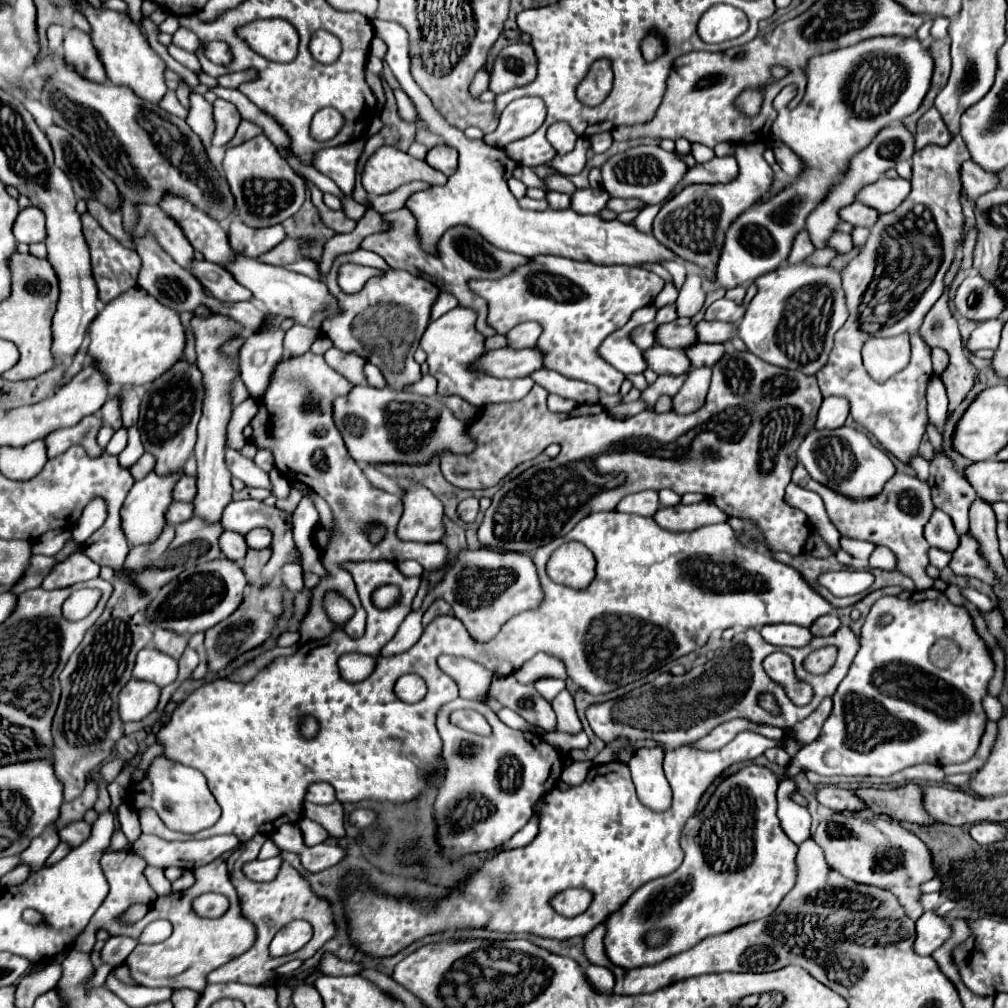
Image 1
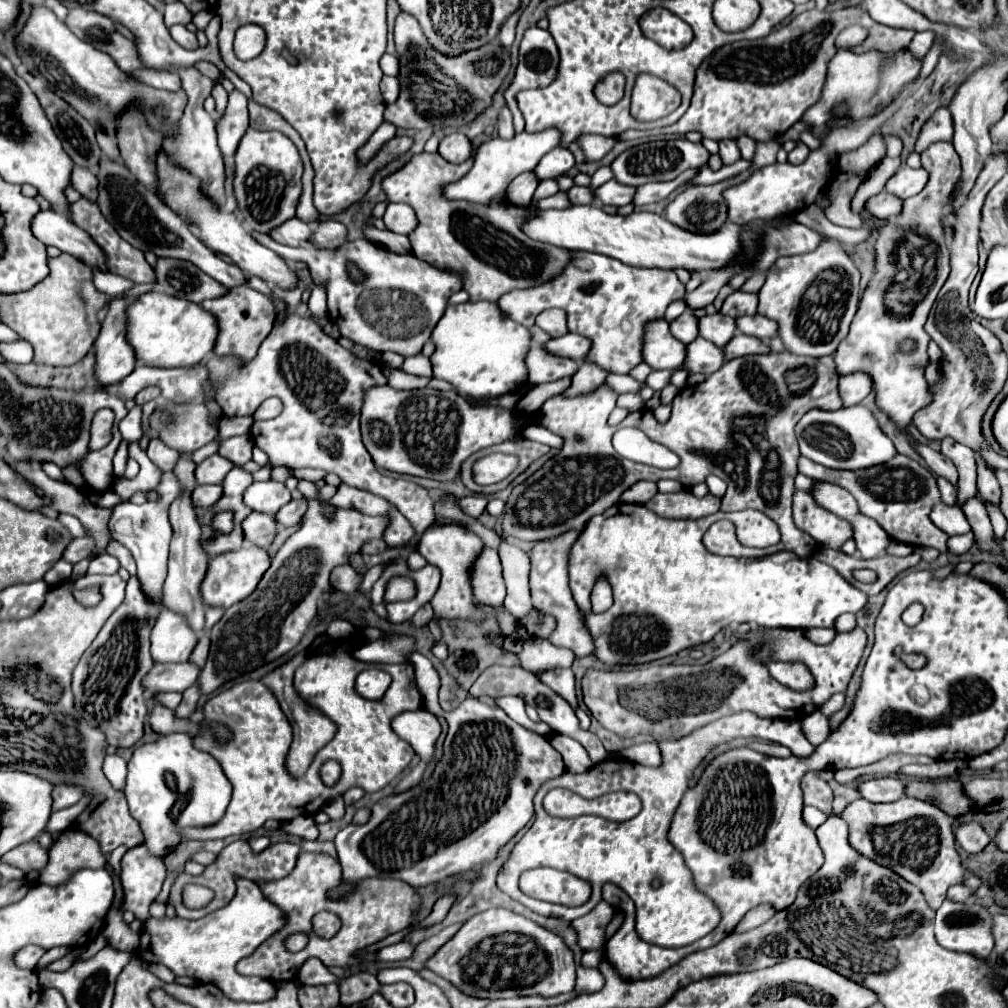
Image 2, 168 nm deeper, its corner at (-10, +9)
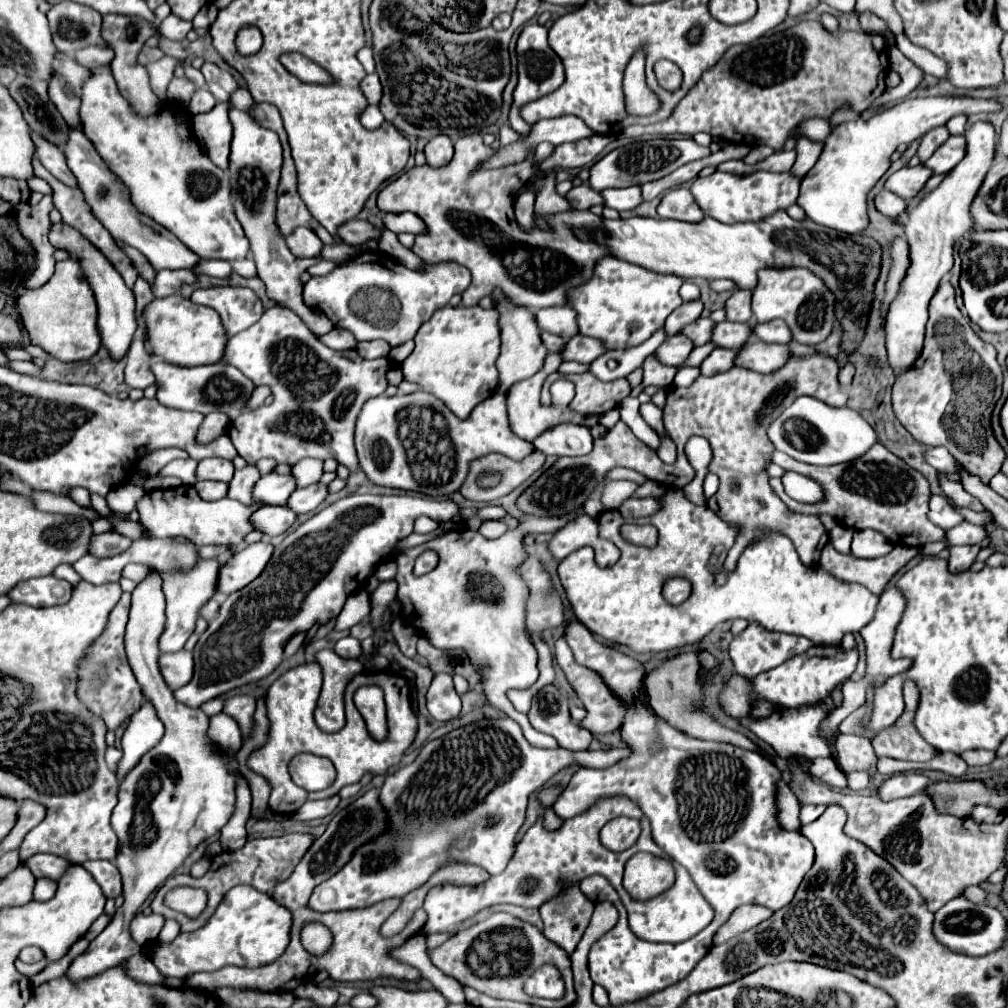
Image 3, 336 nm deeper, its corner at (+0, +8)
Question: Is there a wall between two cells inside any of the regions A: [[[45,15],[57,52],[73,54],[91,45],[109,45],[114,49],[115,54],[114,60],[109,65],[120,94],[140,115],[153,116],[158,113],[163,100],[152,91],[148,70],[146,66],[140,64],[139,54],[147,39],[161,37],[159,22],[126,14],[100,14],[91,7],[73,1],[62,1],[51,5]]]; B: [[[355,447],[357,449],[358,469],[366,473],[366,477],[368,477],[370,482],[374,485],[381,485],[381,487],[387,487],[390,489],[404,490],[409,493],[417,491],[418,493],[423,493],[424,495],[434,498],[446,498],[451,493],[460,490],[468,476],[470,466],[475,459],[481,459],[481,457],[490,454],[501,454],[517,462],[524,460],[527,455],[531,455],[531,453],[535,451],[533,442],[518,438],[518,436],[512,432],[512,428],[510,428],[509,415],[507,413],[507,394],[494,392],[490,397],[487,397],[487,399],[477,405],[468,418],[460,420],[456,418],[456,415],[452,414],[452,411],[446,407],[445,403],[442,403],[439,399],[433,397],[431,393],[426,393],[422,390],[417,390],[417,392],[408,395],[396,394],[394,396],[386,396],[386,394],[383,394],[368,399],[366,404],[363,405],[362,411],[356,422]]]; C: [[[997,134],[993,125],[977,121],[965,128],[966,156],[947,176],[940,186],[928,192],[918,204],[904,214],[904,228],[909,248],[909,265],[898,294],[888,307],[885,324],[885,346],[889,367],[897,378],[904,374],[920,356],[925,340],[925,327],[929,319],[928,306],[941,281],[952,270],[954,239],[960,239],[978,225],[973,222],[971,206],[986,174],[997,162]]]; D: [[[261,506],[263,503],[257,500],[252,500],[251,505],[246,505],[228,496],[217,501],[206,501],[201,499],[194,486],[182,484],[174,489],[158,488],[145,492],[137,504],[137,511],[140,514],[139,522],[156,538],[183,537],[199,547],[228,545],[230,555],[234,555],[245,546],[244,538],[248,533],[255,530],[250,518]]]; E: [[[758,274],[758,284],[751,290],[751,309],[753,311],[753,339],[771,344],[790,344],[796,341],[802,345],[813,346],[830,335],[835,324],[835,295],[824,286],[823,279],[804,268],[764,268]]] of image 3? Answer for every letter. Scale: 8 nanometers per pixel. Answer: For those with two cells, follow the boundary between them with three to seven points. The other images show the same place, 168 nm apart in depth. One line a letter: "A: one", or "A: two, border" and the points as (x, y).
A: two, border (103, 14), (101, 17), (100, 37), (106, 44)
B: one
C: one
D: one
E: two, border (754, 323), (780, 318), (791, 331), (793, 339)

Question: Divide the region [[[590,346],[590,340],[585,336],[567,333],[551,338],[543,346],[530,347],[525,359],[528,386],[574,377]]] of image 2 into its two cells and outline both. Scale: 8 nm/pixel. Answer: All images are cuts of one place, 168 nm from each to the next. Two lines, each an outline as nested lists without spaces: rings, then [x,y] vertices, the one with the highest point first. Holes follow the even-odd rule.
[[[567,333],[564,336],[551,338],[543,345],[544,350],[553,356],[561,358],[572,358],[582,362],[590,351],[590,340],[578,333]]]
[[[542,345],[530,347],[525,361],[528,369],[528,386],[574,377],[580,365],[579,361],[572,358],[561,358],[549,354]]]

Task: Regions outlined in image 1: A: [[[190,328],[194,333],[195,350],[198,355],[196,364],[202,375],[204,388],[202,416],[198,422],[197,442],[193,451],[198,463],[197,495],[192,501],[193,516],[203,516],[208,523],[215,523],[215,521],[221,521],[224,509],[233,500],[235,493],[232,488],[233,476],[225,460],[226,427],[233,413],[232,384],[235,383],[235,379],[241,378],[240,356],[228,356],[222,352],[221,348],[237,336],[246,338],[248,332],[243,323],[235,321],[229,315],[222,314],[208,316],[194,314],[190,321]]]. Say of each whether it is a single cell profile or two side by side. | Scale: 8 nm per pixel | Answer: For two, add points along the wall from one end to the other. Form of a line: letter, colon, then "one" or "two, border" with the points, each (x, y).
A: one

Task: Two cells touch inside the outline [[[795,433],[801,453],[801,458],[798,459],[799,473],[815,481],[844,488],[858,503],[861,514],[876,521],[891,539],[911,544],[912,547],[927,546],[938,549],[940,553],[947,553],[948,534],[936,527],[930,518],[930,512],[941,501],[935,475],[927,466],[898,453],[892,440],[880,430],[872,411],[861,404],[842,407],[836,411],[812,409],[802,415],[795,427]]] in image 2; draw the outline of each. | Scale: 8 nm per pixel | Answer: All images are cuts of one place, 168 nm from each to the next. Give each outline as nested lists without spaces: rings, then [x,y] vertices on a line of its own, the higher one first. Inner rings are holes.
[[[858,404],[836,411],[812,409],[795,427],[801,457],[836,470],[860,470],[889,462],[899,454],[894,443],[879,428],[872,411]]]
[[[903,454],[894,455],[889,462],[860,470],[836,470],[812,462],[809,458],[798,459],[798,471],[815,481],[828,482],[844,488],[858,503],[864,517],[876,521],[890,538],[912,547],[927,546],[947,553],[948,534],[933,524],[930,512],[941,495],[936,477],[927,466]]]

